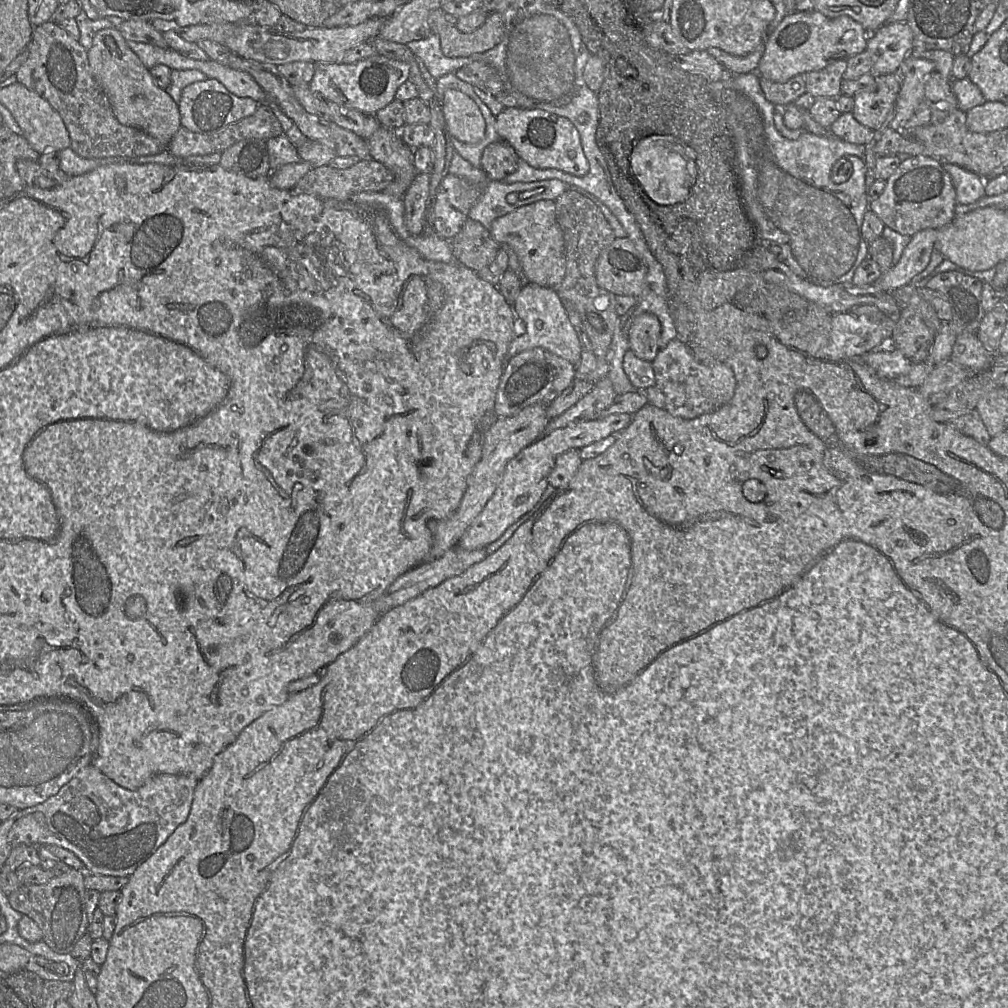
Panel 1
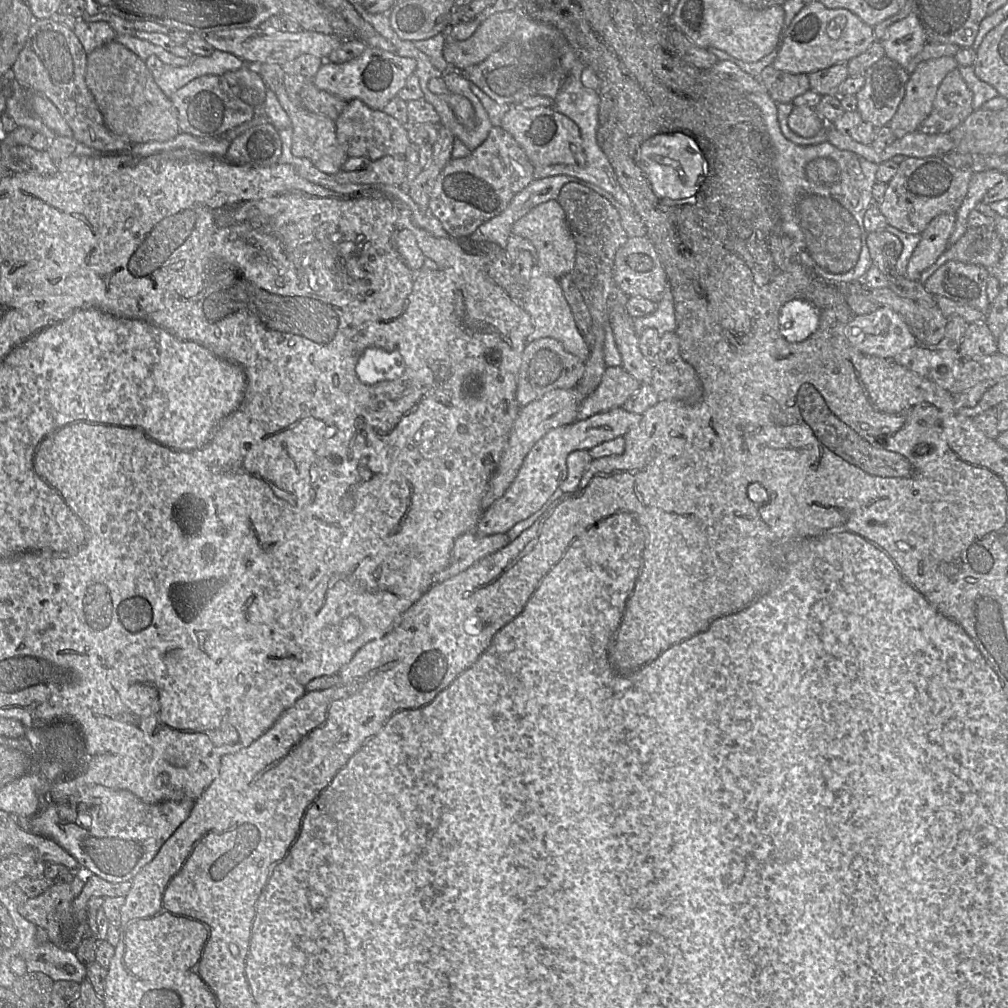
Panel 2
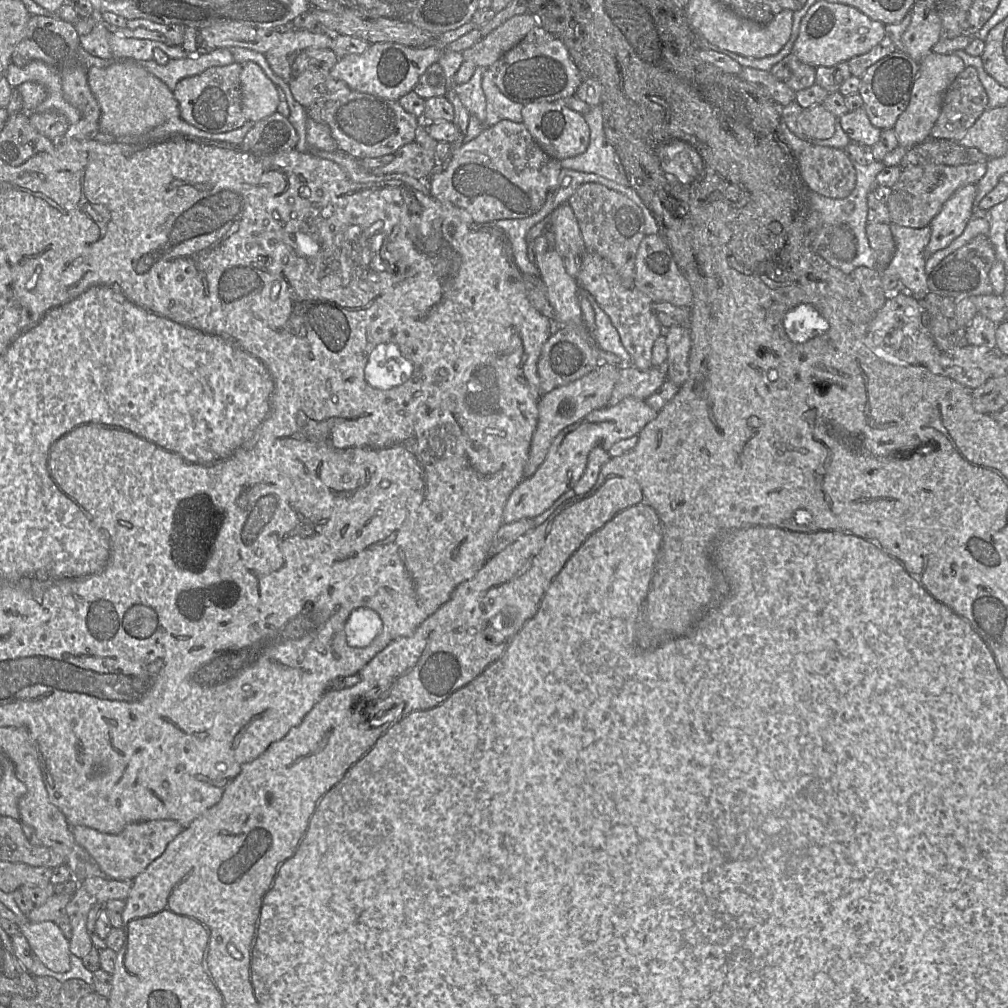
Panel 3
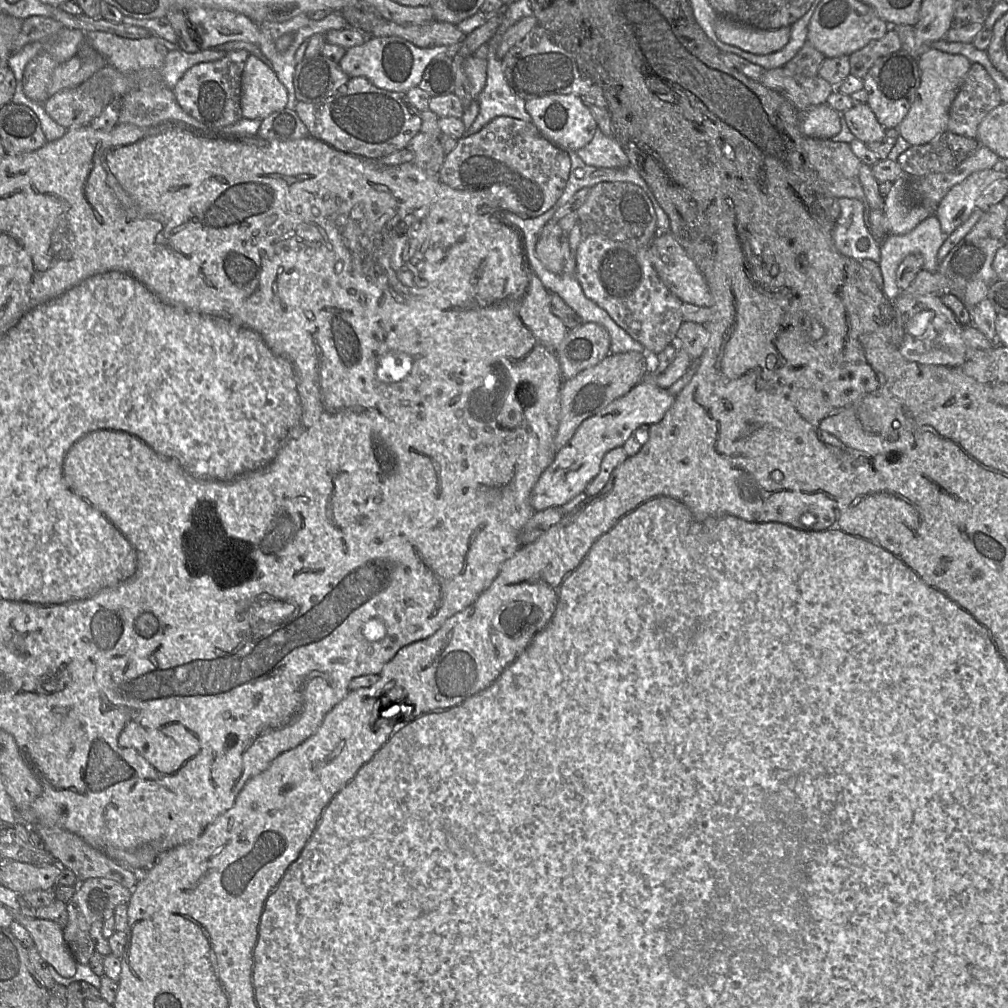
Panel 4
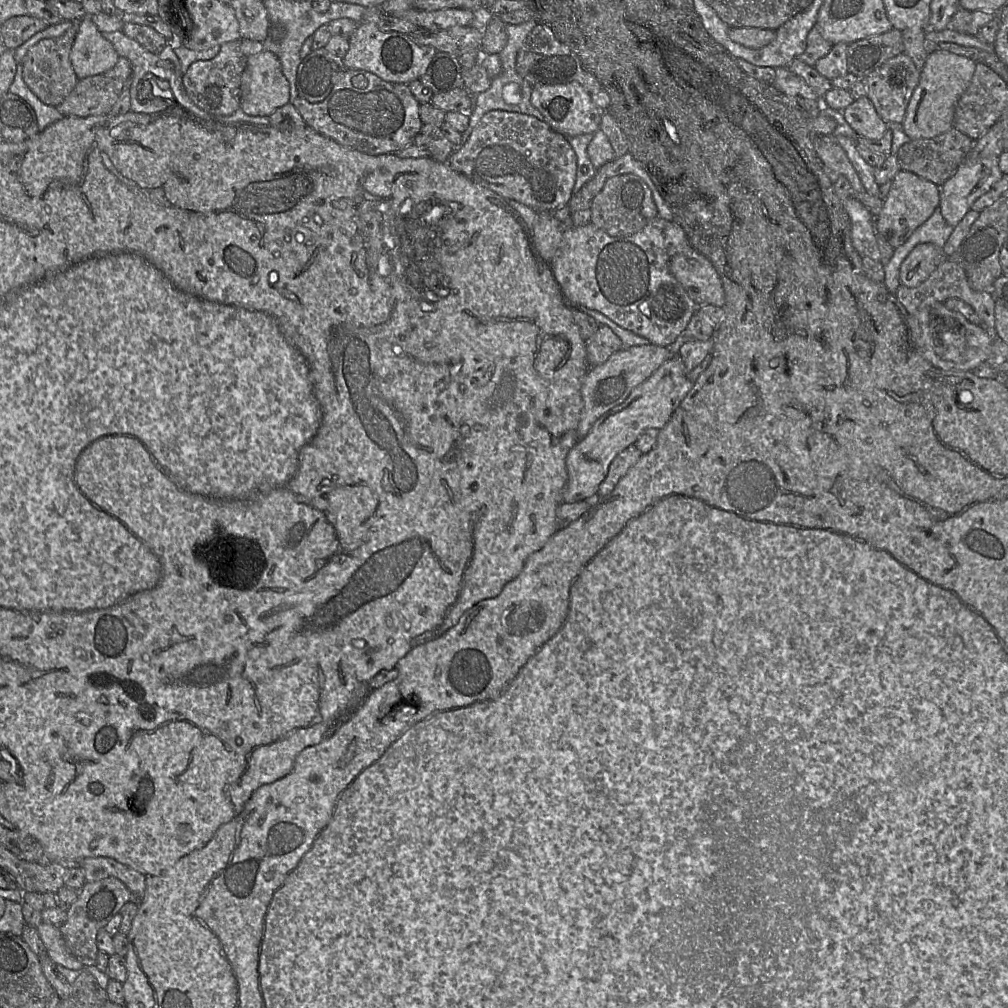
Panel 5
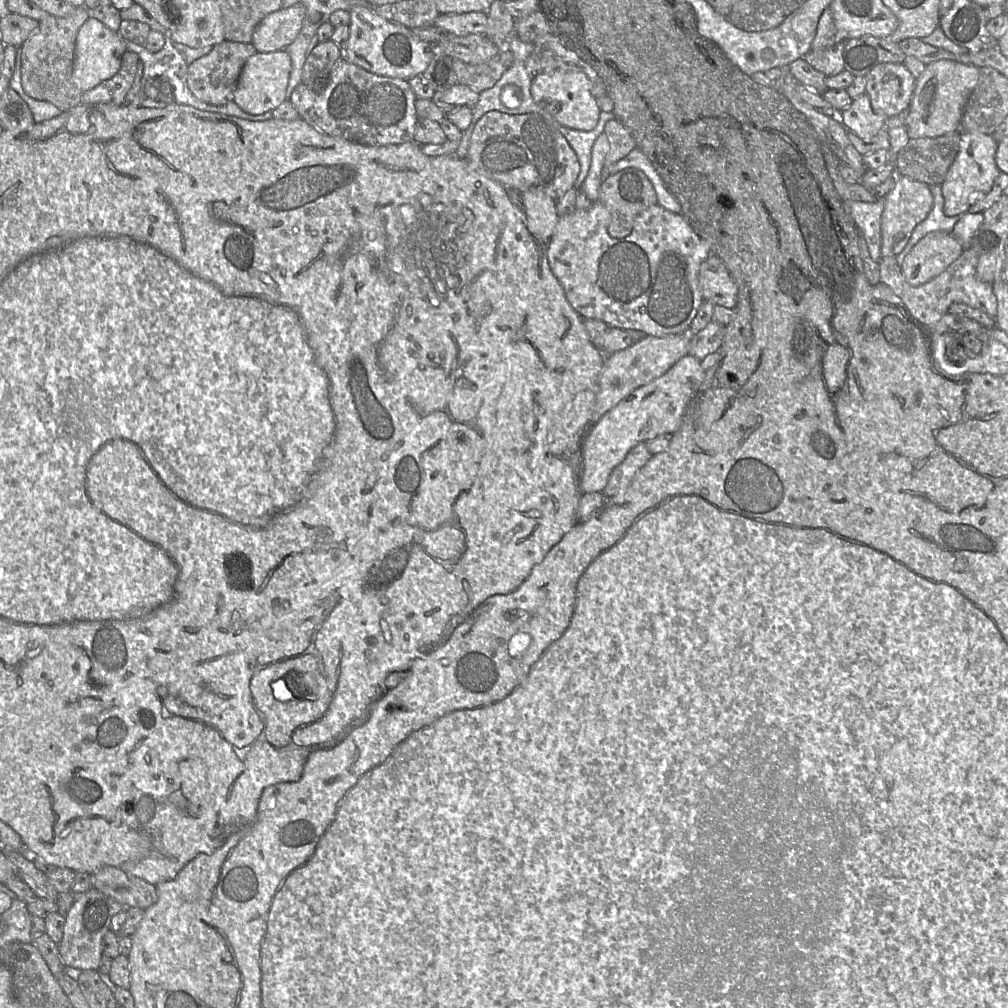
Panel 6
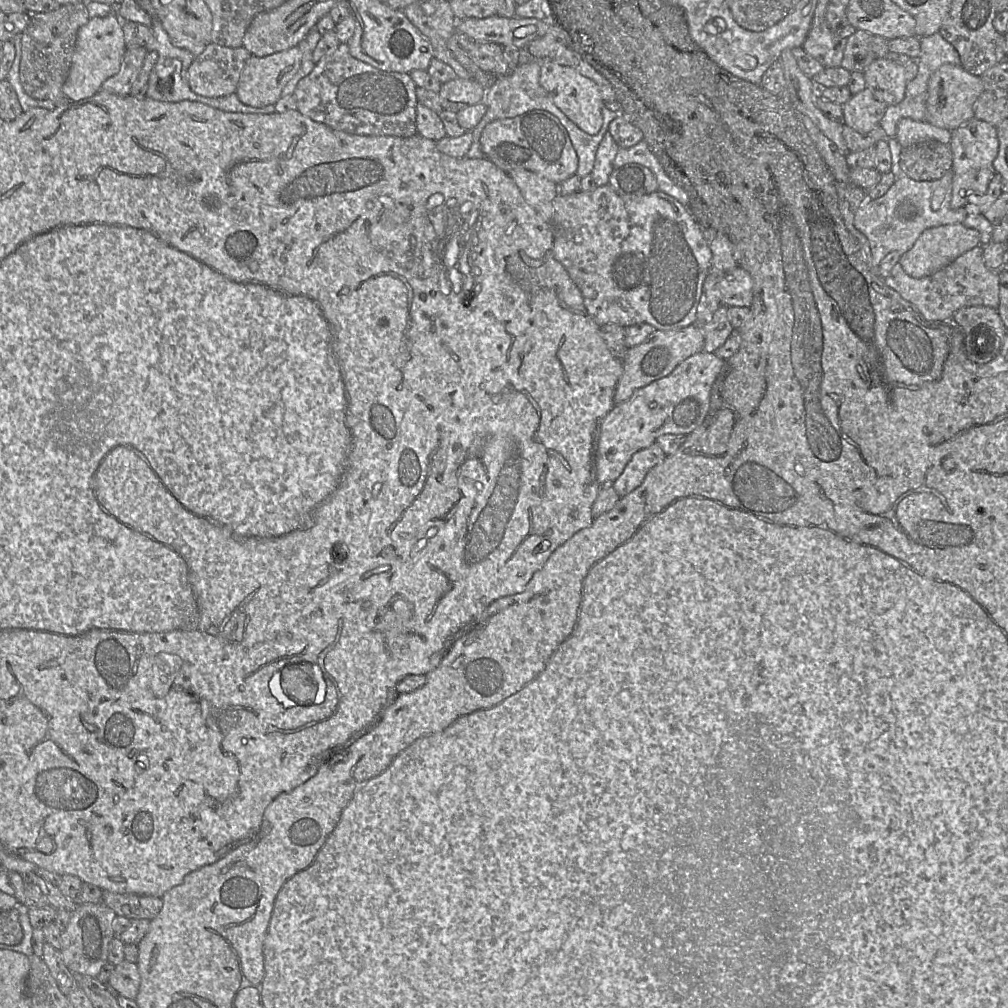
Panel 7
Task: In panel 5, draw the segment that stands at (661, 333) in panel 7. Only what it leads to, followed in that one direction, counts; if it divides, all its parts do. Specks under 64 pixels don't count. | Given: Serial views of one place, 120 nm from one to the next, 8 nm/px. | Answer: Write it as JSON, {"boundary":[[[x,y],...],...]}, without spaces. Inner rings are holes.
{"boundary":[[[649,343],[621,348],[605,362],[591,367],[581,386],[583,409],[577,427],[578,441],[587,435],[593,424],[603,414],[622,403],[635,387],[649,378],[672,355],[668,347]]]}

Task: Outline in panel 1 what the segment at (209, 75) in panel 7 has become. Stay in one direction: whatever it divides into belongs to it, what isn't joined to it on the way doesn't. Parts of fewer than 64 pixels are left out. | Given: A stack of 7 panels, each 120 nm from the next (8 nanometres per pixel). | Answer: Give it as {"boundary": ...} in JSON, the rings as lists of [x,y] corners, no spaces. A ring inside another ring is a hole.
{"boundary":[[[207,78],[186,86],[177,105],[181,127],[204,134],[221,132],[228,125],[252,115],[259,103],[251,98],[238,97],[229,92],[218,80]]]}

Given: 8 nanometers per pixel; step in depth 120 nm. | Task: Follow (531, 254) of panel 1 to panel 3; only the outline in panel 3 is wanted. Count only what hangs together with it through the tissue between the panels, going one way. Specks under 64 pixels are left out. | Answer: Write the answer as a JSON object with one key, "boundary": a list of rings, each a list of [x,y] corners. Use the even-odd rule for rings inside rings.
{"boundary":[[[567,202],[561,204],[550,214],[550,217],[551,229],[545,234],[548,247],[555,249],[563,259],[569,254],[583,257],[586,247],[571,206]]]}

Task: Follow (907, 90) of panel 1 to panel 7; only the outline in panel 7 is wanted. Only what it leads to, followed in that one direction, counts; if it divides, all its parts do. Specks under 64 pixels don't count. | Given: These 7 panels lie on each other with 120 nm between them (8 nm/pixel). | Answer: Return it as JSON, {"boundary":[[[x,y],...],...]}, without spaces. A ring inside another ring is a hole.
{"boundary":[[[952,64],[940,66],[929,78],[926,121],[939,128],[955,130],[964,122],[974,118],[974,104],[982,91],[981,77],[970,74],[962,66]]]}

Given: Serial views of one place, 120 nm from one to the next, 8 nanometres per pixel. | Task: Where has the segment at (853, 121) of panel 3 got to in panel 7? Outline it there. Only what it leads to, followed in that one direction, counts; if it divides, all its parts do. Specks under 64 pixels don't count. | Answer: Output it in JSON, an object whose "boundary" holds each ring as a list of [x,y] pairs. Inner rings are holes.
{"boundary":[[[865,87],[843,105],[842,123],[866,134],[880,126],[887,107],[885,103],[876,100],[870,89]]]}

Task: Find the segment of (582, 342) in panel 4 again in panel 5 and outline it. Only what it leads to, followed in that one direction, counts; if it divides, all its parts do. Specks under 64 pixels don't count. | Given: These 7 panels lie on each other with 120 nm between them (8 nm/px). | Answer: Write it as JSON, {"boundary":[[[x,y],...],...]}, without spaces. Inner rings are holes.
{"boundary":[[[599,324],[596,333],[585,340],[587,361],[590,367],[605,362],[612,354],[623,348],[618,335],[608,326]]]}

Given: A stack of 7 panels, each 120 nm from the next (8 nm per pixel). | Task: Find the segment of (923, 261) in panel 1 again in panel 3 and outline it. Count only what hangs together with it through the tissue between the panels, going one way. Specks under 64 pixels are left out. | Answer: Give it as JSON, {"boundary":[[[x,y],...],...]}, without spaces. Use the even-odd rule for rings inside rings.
{"boundary":[[[976,184],[965,185],[943,204],[929,224],[931,237],[925,249],[926,259],[962,234],[973,217],[976,190]]]}

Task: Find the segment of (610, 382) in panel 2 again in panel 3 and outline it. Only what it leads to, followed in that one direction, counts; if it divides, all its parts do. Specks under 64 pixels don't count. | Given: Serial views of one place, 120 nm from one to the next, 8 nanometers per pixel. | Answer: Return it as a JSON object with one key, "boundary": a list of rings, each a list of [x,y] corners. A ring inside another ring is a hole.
{"boundary":[[[632,365],[621,366],[608,406],[616,405],[627,397],[644,400],[657,391],[666,378],[665,367],[640,370]]]}

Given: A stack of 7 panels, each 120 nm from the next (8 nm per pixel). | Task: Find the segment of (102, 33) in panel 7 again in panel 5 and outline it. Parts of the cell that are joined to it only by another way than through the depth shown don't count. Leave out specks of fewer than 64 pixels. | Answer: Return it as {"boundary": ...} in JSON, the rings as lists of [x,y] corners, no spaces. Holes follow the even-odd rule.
{"boundary":[[[85,15],[78,22],[70,51],[70,61],[78,80],[110,70],[118,58],[113,45],[102,36],[91,18]]]}

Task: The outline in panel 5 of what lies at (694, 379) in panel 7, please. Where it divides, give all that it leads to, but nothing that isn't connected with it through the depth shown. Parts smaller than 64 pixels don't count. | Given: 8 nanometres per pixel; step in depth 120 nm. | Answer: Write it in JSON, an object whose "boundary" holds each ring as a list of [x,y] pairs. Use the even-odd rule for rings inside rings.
{"boundary":[[[673,354],[649,378],[635,387],[622,403],[603,414],[566,456],[568,480],[562,493],[562,502],[573,503],[599,496],[599,485],[605,479],[612,460],[634,444],[646,429],[664,427],[692,386],[681,356]]]}

